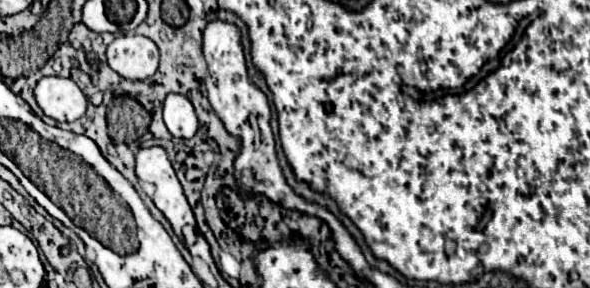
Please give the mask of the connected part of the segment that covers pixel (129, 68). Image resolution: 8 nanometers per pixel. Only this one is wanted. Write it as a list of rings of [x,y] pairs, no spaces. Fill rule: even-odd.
[[[121,34],[107,46],[109,66],[127,80],[145,80],[159,66],[159,50],[153,40],[139,34]]]

